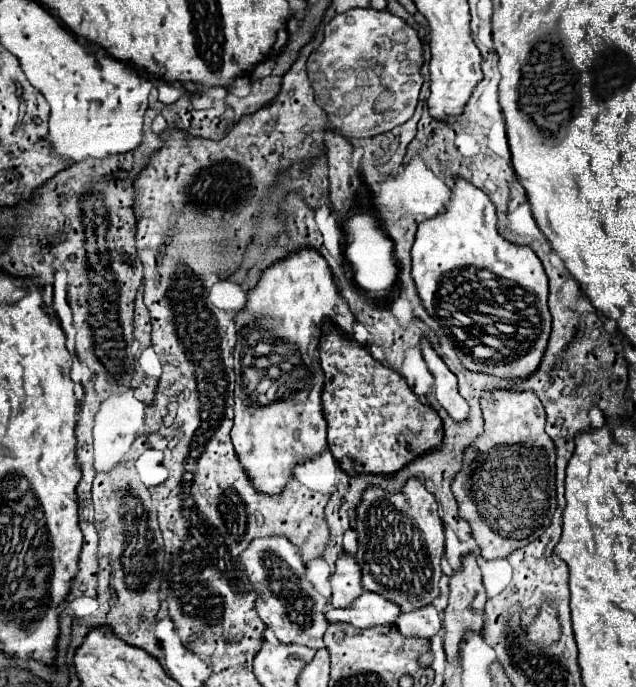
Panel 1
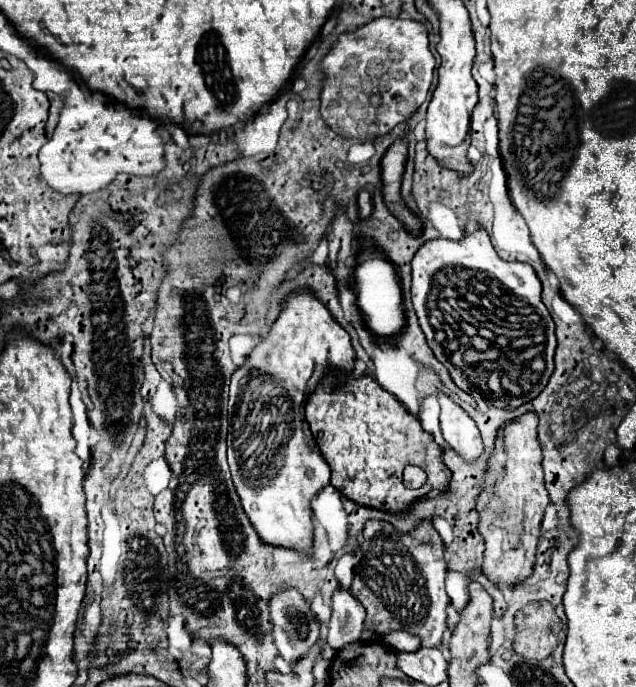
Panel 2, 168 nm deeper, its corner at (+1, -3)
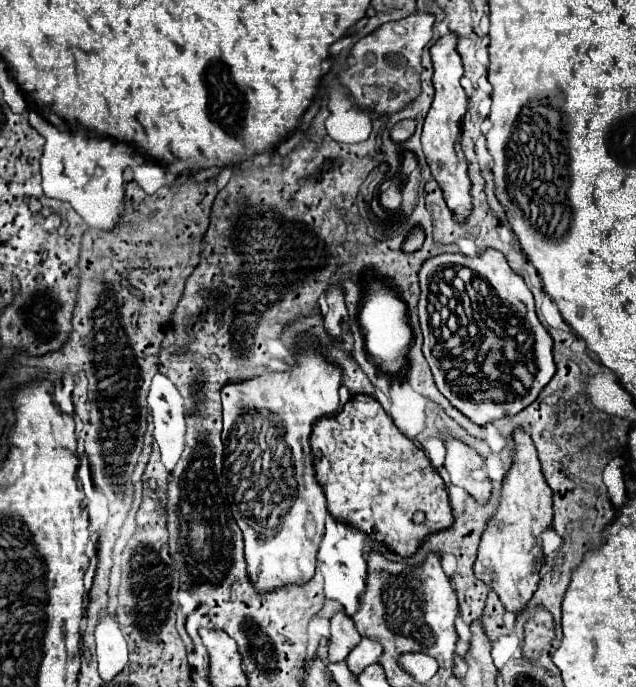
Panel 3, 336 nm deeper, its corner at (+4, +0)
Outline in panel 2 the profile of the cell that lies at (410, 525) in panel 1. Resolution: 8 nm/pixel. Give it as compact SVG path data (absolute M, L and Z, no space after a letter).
M369 519L361 531L361 561L353 577L353 595L367 609L367 625L375 625L379 633L395 629L421 635L423 647L435 647L447 625L447 593L445 593L445 547L437 529L429 519L417 523L411 533L401 533L393 525Z

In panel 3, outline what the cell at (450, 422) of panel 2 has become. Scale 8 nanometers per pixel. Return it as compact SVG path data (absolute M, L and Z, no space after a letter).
M448 438L444 444L446 470L450 474L452 484L464 488L478 504L486 504L492 494L492 484L486 474L484 460L476 454L476 450L472 450L464 442Z

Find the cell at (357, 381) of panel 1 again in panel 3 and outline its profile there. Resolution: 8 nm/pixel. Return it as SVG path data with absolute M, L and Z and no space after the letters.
M362 394L352 396L336 416L322 418L318 424L314 424L310 444L316 480L324 490L332 518L368 534L394 554L408 558L416 554L430 534L446 530L454 524L448 492L440 474L430 466L424 452L418 450L412 440L402 436L378 400Z

